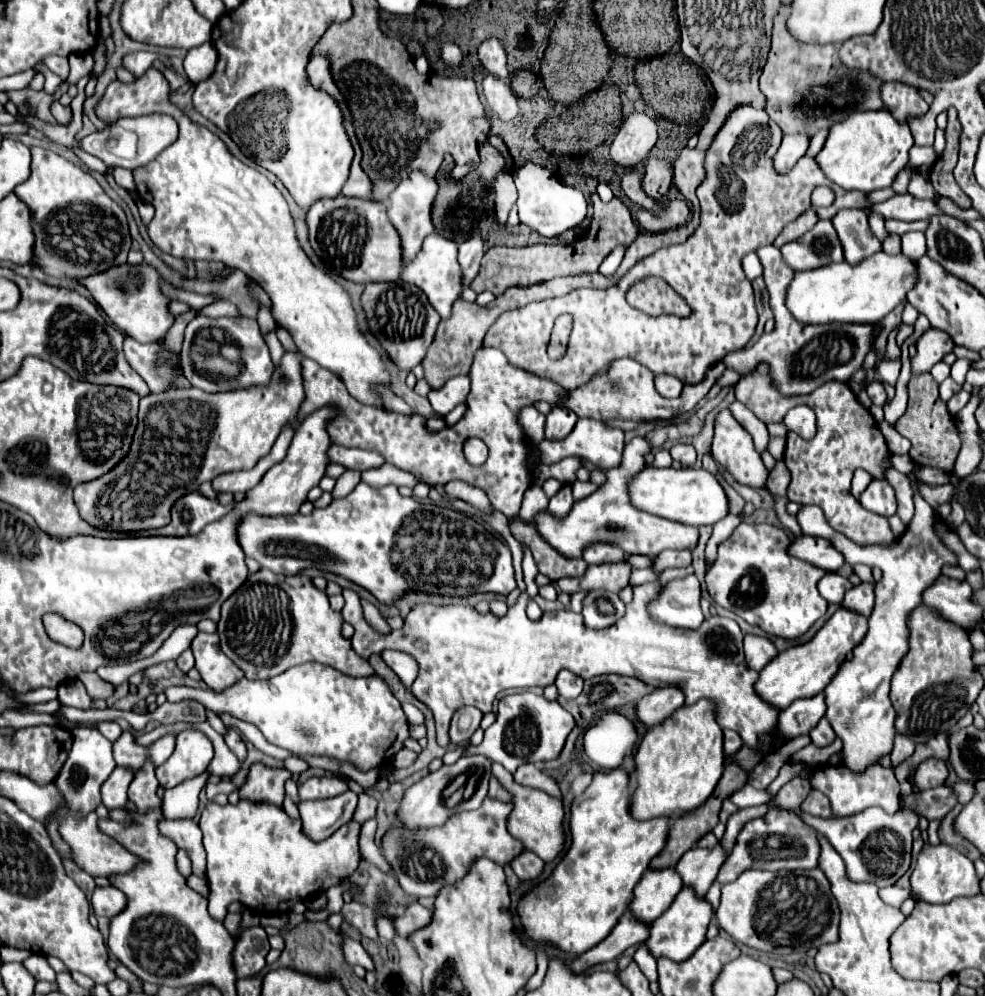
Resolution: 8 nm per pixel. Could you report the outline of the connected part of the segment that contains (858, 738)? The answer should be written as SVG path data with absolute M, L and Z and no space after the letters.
M909 474L915 488L915 514L907 524L903 536L891 546L859 546L845 534L833 530L819 506L803 504L797 512L797 522L805 534L827 538L845 558L847 564L871 564L881 568L883 578L877 582L877 600L869 616L869 632L859 646L851 652L851 658L843 662L831 684L825 688L827 714L837 738L843 742L841 760L847 768L863 772L867 766L879 764L879 760L893 750L895 738L895 708L889 700L889 682L897 670L901 658L909 650L909 628L907 618L911 610L921 604L921 594L935 584L941 576L943 566L957 566L957 554L949 550L935 532L937 512L921 498L915 484L915 474Z

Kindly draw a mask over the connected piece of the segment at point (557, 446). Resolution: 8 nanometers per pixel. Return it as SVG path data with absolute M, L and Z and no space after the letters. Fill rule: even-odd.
M579 418L573 432L559 442L543 440L539 444L541 460L547 464L551 452L567 452L569 456L581 456L605 470L617 468L623 454L623 430L611 428L593 418Z

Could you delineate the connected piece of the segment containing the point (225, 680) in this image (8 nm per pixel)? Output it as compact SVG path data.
M199 632L191 644L191 650L201 678L211 690L221 692L243 678L243 670L221 652L217 634Z

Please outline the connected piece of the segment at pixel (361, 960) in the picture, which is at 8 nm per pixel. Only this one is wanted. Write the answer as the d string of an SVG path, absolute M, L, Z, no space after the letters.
M345 938L343 940L343 954L345 954L345 960L347 964L351 966L363 966L367 972L373 970L373 960L371 956L365 952L365 948L361 946L361 942L355 942L351 938Z

